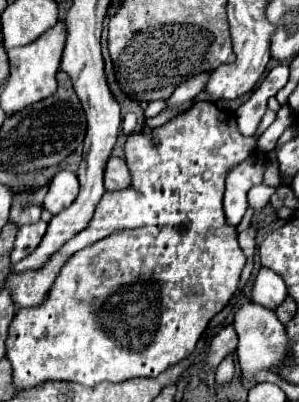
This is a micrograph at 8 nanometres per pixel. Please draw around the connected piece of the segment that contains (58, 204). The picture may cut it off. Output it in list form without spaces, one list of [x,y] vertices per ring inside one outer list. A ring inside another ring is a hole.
[[[60,170],[48,186],[44,208],[50,210],[52,214],[58,214],[64,208],[68,208],[76,196],[78,196],[78,178],[76,178],[76,174],[68,172],[68,170]]]

